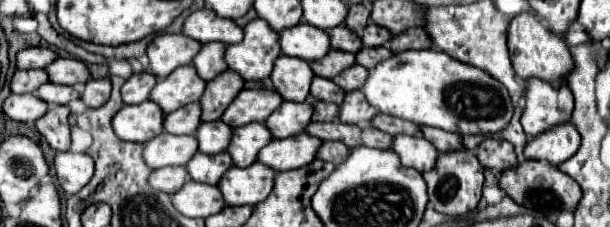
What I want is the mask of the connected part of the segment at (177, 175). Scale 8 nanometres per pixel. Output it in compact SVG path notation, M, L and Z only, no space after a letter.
M173 166L173 168L159 168L153 170L149 176L149 186L155 190L161 190L165 194L177 192L185 182L189 180L187 170L183 166Z

